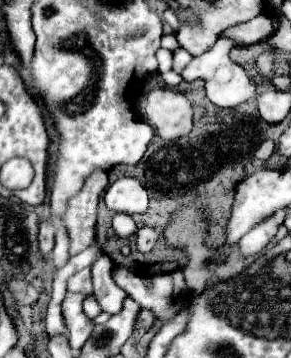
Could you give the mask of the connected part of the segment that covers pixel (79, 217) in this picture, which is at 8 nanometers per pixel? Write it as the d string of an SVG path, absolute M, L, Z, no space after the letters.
M106 172L92 174L92 178L86 180L86 188L82 188L82 192L68 202L64 224L70 234L70 254L78 254L94 242L98 198L106 184L108 184Z

